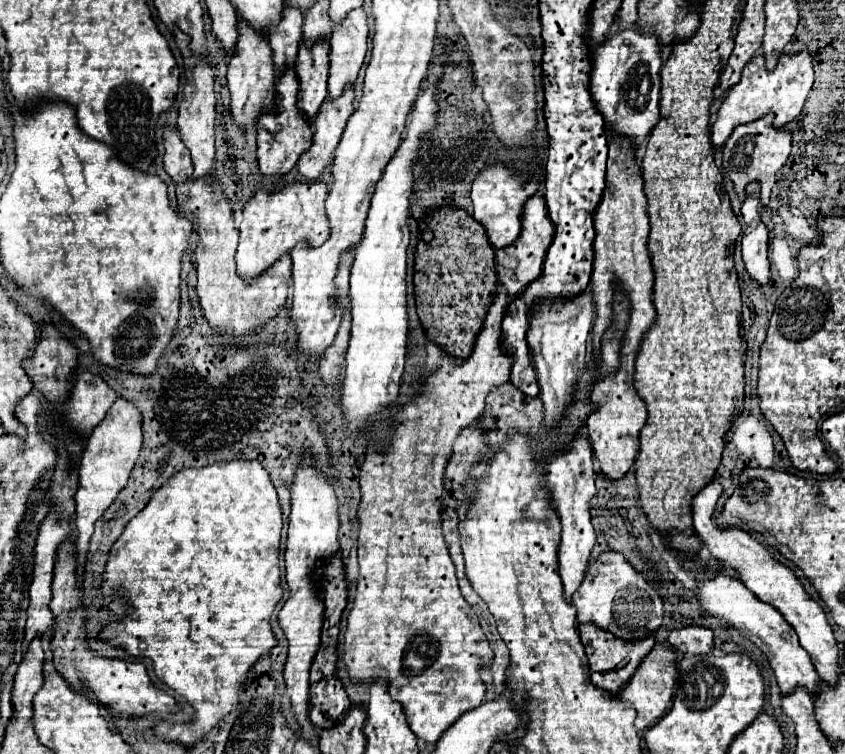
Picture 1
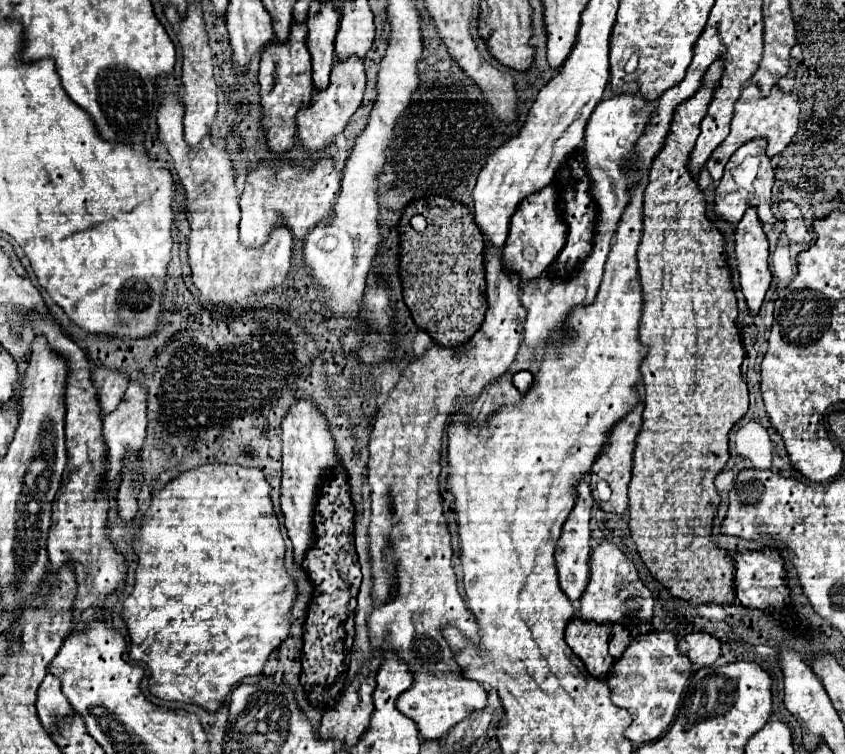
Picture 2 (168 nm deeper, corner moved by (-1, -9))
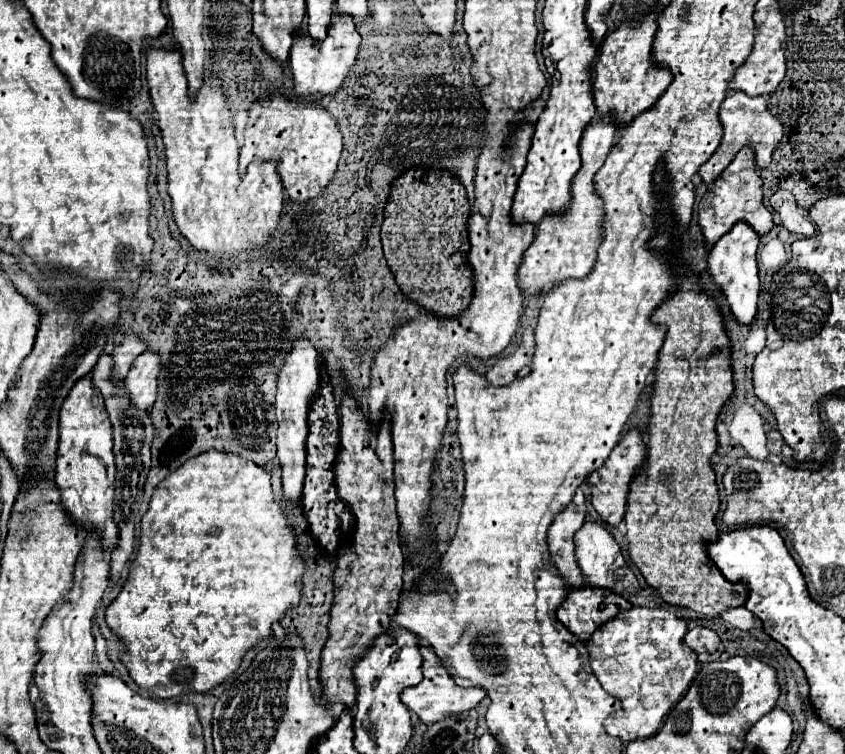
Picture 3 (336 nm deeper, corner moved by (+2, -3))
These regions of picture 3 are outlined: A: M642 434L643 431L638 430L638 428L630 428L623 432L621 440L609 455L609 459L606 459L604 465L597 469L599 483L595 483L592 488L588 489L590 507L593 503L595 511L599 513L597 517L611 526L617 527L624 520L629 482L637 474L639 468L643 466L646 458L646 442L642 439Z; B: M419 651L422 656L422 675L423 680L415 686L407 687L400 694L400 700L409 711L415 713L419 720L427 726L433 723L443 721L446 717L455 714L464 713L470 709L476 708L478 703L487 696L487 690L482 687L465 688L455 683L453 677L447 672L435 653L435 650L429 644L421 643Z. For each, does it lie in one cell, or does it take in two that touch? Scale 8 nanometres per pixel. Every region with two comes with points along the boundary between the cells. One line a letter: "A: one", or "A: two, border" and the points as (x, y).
A: one
B: one

